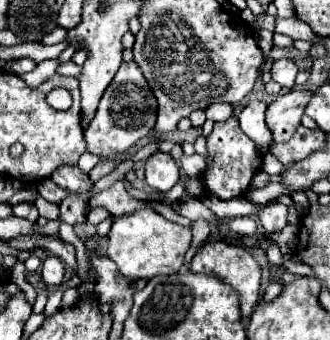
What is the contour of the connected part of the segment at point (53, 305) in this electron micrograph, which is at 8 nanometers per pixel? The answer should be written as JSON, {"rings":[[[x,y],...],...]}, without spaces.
{"rings":[[[62,284],[61,287],[51,294],[48,297],[47,303],[45,305],[43,314],[46,318],[52,316],[59,310],[59,306],[61,305],[61,299],[63,296],[63,292],[69,288],[68,285]]]}

